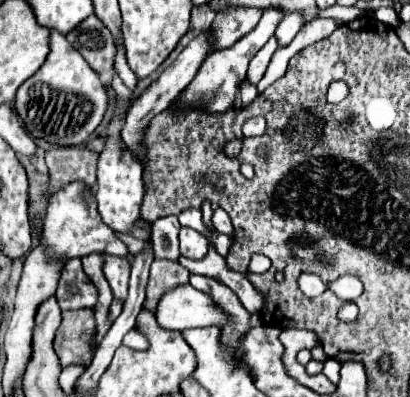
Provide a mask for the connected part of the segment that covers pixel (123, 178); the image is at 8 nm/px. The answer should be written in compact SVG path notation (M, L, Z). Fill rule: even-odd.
M118 74L112 76L112 90L116 94L116 114L112 118L112 122L108 124L108 142L106 148L100 152L100 160L98 160L98 192L96 192L96 200L98 200L98 212L102 216L102 222L106 222L106 226L110 226L116 232L128 232L136 220L140 220L140 204L142 204L142 196L144 196L144 184L142 184L142 166L132 158L130 150L126 148L126 144L120 138L120 130L124 126L124 118L126 118L126 102L132 94L132 90L128 90L122 80L118 78Z

